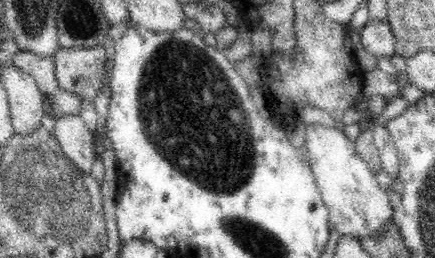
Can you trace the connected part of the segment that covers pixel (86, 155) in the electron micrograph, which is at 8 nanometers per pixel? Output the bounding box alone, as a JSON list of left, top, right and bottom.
[54,115,95,172]

